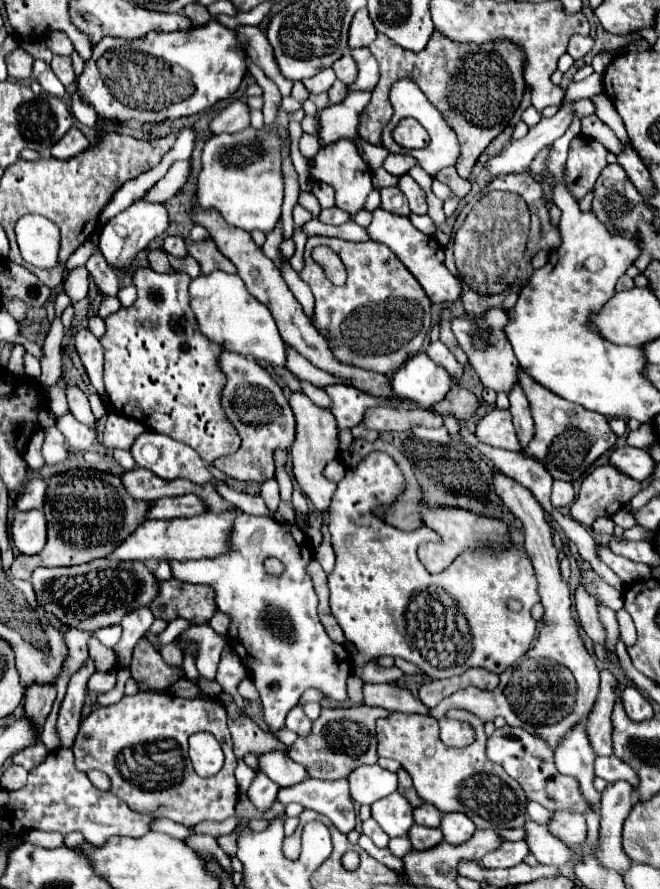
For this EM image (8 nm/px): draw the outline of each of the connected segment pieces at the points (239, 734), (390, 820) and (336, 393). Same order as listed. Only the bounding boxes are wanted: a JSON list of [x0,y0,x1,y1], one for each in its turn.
[[227,703,285,759],[371,793,413,837],[323,385,381,431]]

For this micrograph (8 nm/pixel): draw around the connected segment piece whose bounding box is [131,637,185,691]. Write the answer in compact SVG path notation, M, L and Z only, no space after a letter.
M143 637L135 647L131 675L139 681L139 687L143 691L151 687L169 689L177 679L185 677L181 667L171 667L163 661L163 657L157 653L157 649L149 643L147 637Z

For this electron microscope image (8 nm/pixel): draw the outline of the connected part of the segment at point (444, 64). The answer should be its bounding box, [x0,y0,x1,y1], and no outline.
[361,31,523,179]

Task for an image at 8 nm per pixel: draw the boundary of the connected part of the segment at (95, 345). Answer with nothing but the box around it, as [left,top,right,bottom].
[75,329,105,397]

